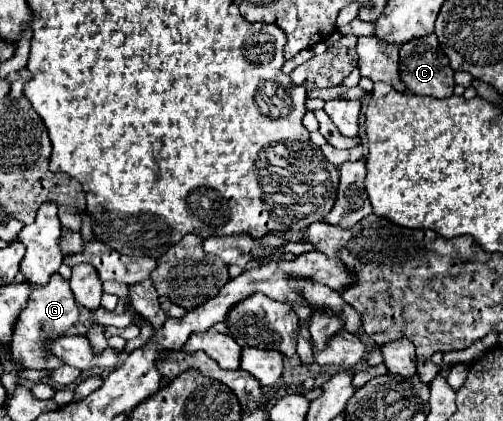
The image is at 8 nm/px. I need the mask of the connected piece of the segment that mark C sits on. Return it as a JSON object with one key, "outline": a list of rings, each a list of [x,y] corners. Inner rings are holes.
{"outline":[[[426,34],[424,38],[412,38],[400,46],[400,80],[412,94],[424,94],[434,98],[448,98],[454,90],[454,72],[448,64],[446,54],[440,50],[436,34]]]}

